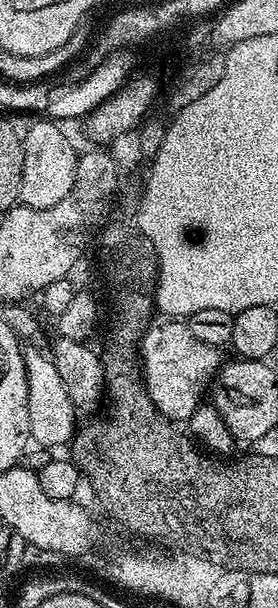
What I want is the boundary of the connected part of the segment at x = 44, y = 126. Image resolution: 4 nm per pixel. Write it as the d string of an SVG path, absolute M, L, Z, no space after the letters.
M41 119L36 121L27 130L23 130L24 158L22 159L22 191L20 192L20 204L29 205L31 209L49 209L54 203L62 203L66 195L76 185L76 163L78 150L67 141L67 135L63 128L55 120Z

